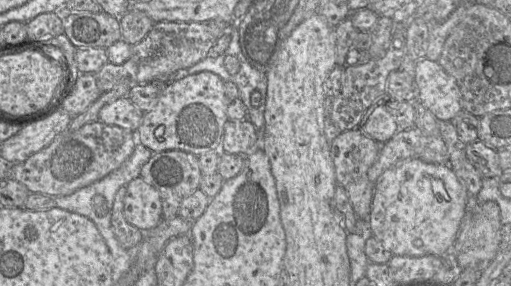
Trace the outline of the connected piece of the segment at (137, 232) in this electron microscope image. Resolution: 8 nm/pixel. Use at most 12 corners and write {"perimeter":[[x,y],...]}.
{"perimeter":[[126,186],[116,193],[111,225],[120,244],[141,244],[144,232],[125,219]]}

